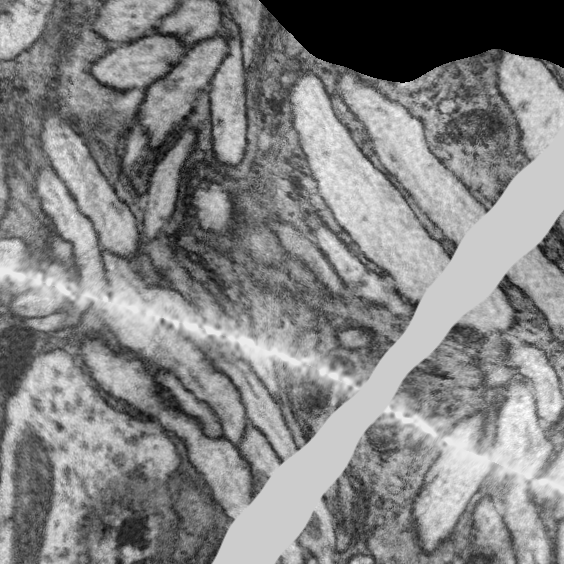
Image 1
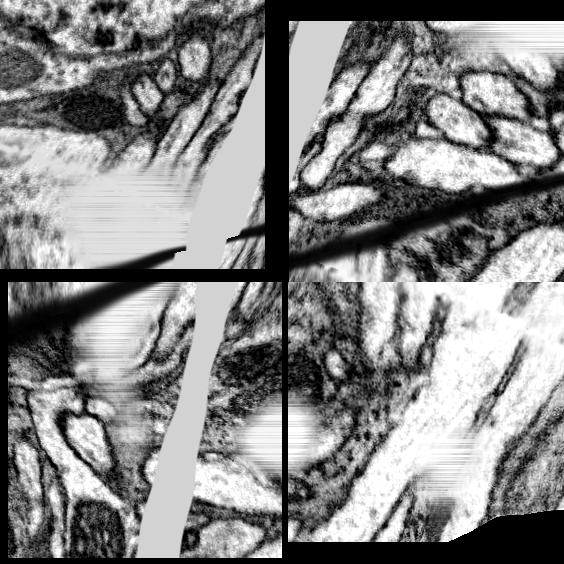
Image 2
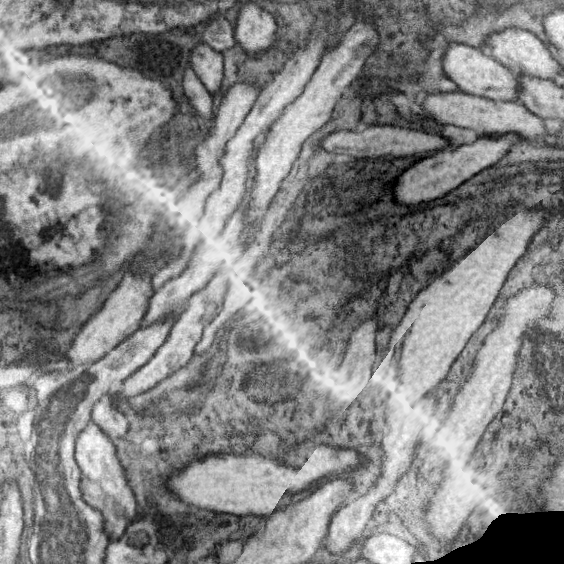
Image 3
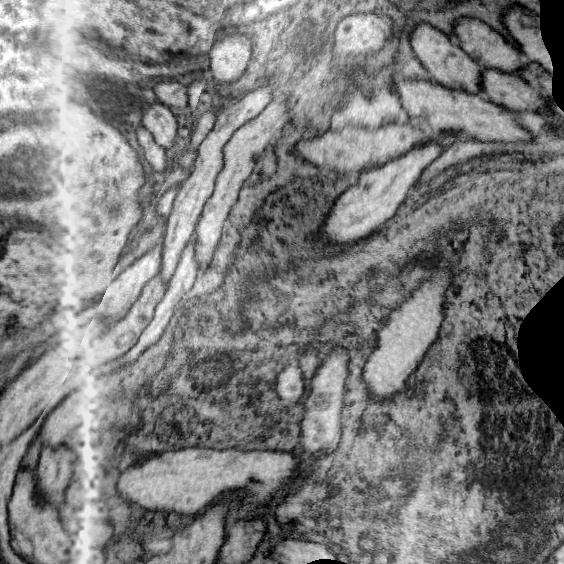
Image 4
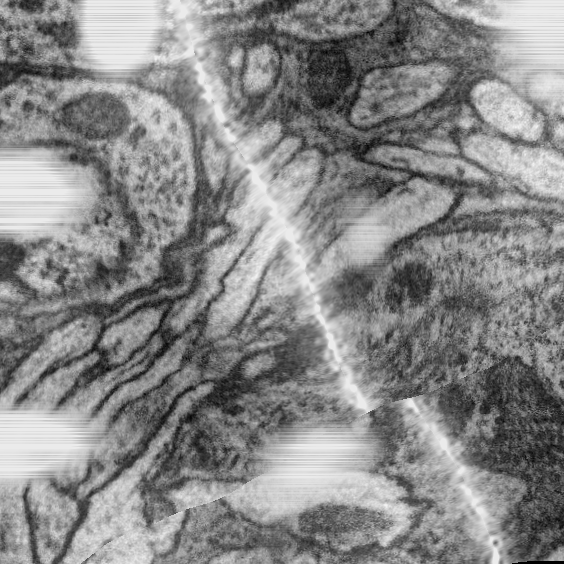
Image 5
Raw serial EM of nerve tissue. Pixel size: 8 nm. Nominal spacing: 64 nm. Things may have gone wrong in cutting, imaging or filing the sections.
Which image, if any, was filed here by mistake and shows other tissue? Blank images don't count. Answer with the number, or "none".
none

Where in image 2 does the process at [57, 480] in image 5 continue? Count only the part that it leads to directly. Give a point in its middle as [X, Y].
[100, 410]

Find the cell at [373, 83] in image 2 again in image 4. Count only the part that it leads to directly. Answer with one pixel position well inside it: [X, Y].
[250, 140]

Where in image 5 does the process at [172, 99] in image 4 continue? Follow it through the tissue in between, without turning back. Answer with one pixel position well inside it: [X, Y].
[236, 55]

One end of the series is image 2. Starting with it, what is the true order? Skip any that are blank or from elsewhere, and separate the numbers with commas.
2, 1, 3, 4, 5

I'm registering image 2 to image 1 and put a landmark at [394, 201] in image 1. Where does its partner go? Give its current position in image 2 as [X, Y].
[503, 360]

